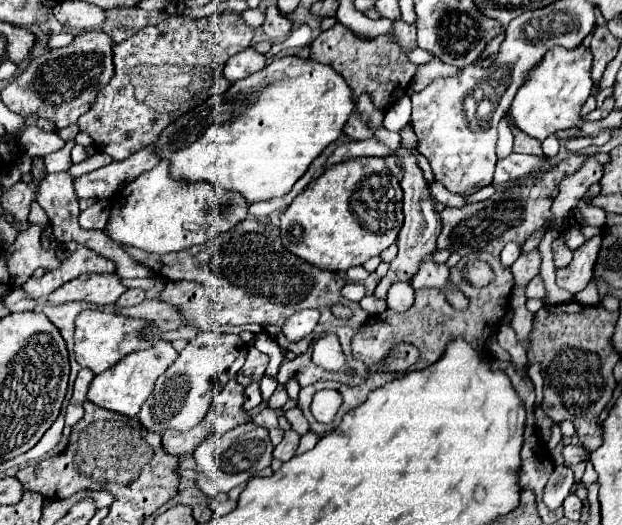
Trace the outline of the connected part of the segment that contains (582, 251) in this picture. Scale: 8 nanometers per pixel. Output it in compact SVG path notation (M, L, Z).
M596 236L596 238L590 238L584 246L580 246L574 252L572 262L566 268L556 270L556 284L568 290L570 294L578 294L580 290L584 290L594 274L594 264L598 260L600 244L602 244L602 238Z

